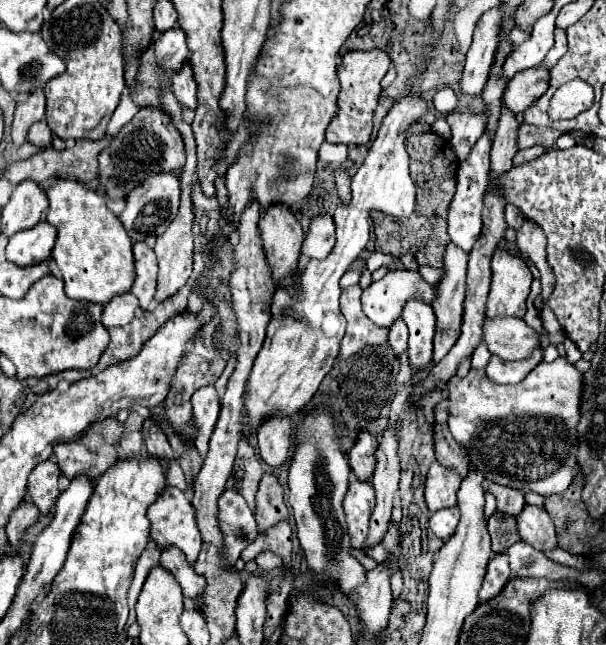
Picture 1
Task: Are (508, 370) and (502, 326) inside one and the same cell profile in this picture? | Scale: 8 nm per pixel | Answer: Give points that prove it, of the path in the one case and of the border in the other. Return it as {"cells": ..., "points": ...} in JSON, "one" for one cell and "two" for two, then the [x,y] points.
{"cells":"two","points":[[492,356],[504,359],[504,361],[519,361],[520,359],[525,359],[526,357],[528,357],[528,355],[532,353],[532,351],[540,344]]}

